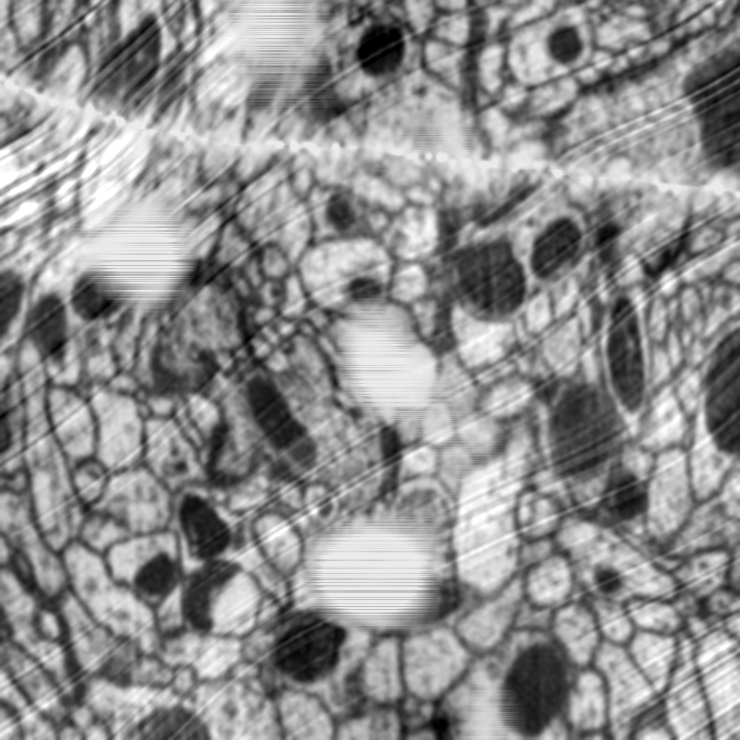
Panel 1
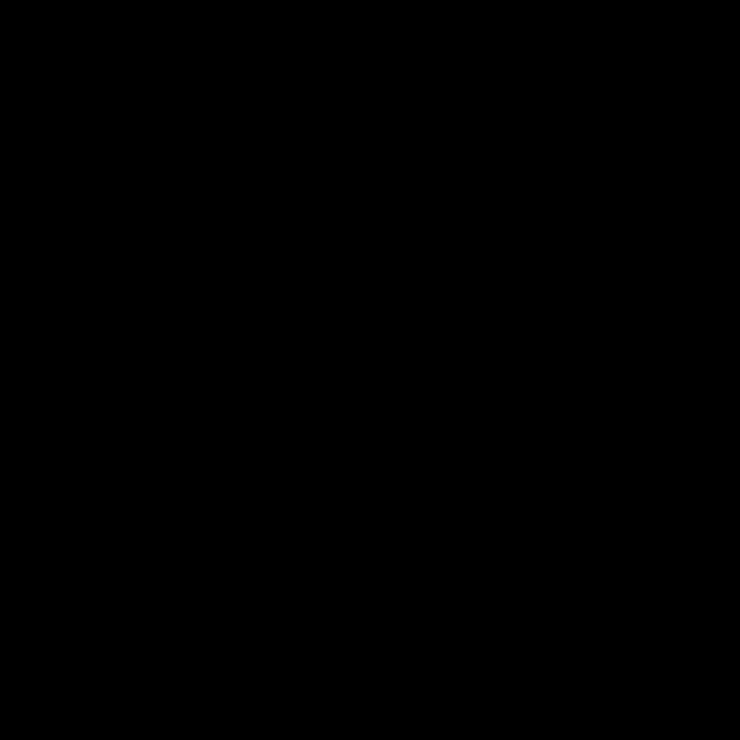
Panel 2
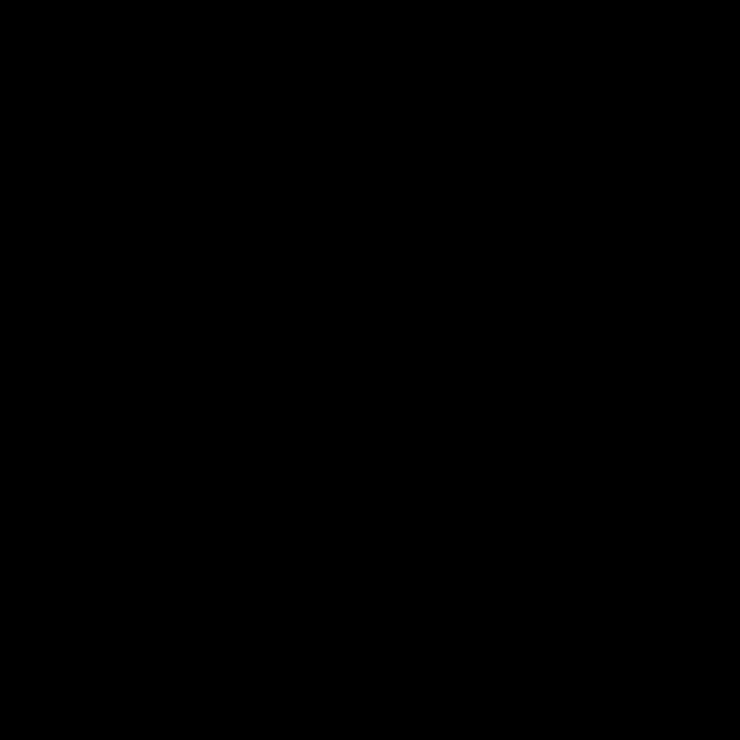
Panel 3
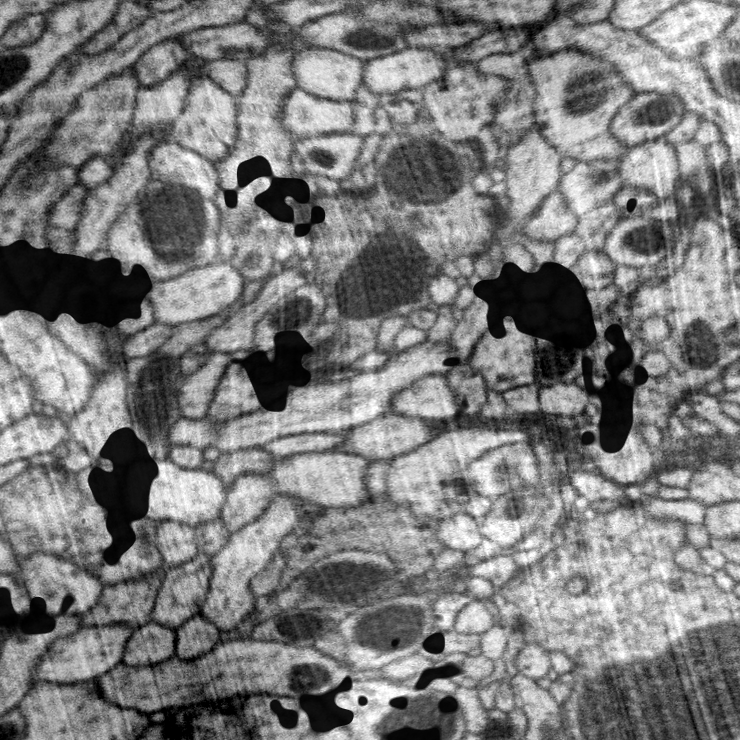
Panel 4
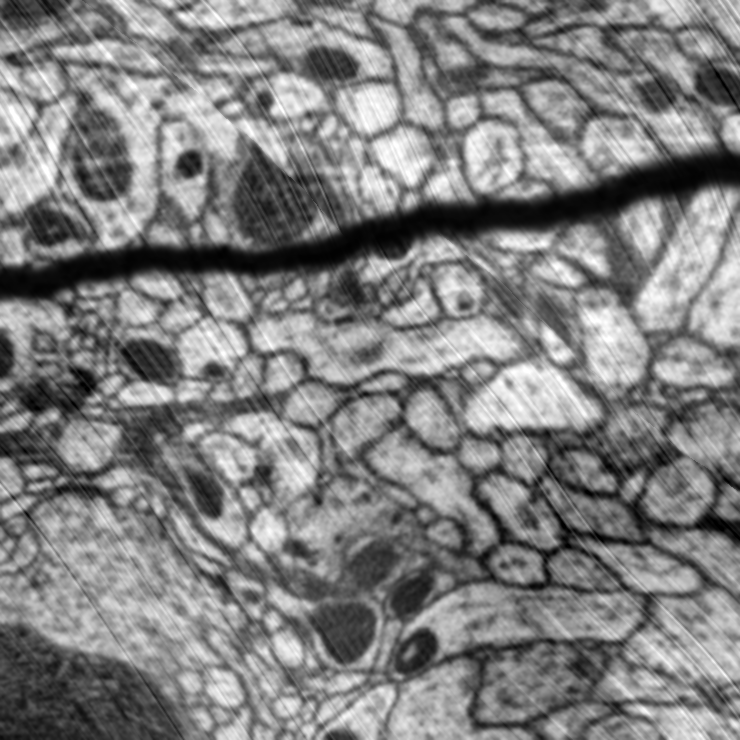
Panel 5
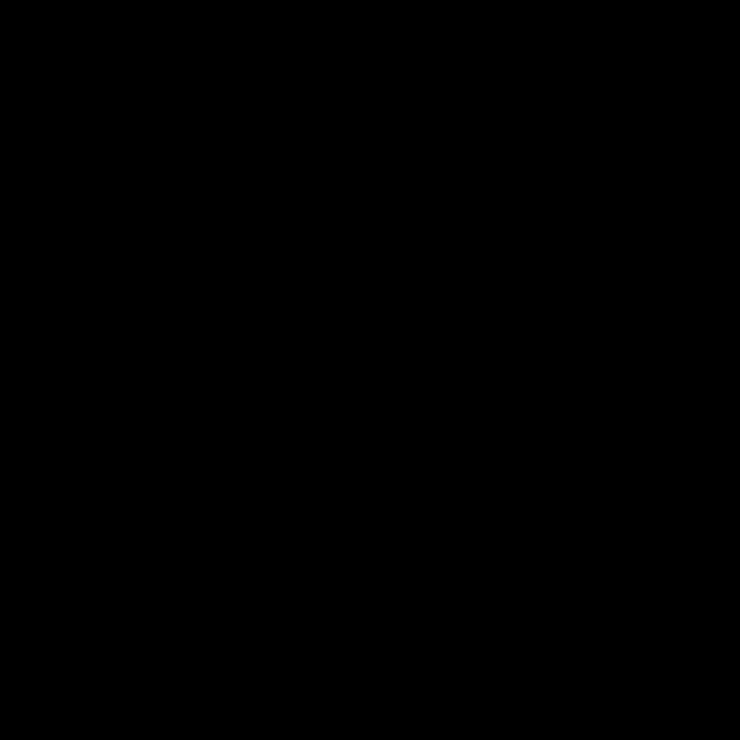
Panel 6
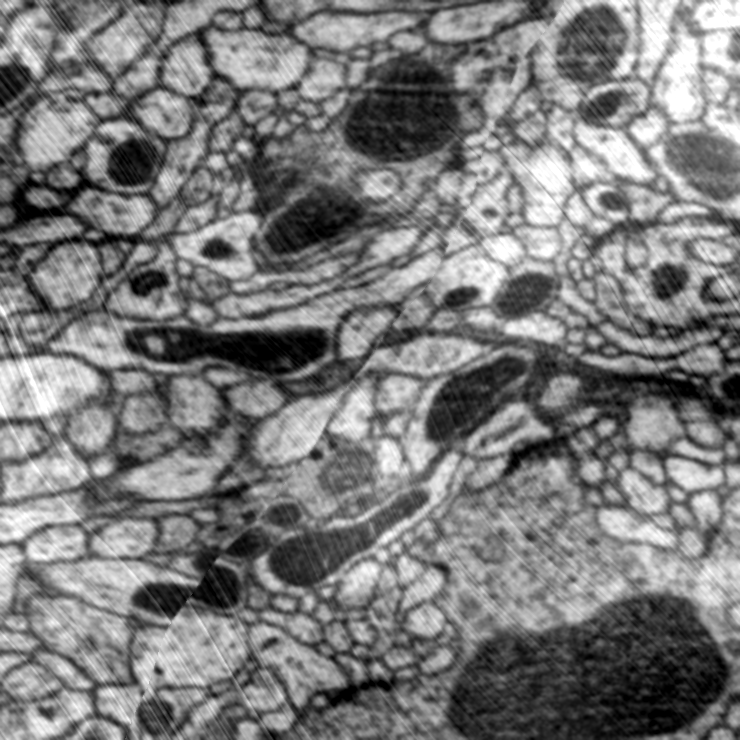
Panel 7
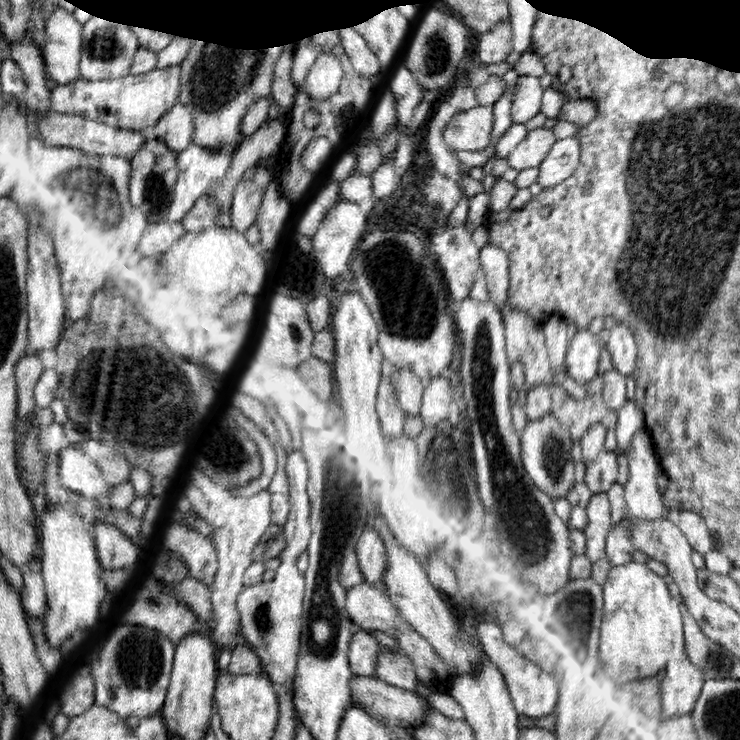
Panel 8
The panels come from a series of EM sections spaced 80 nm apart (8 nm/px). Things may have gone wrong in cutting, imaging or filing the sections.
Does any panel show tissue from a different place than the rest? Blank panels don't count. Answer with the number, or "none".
none

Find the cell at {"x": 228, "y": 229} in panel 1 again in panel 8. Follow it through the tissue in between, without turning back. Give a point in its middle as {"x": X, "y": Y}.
{"x": 156, "y": 239}

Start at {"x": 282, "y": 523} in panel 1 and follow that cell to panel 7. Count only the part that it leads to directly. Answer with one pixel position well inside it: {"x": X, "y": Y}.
{"x": 117, "y": 215}

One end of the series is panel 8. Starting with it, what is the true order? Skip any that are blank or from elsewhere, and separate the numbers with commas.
8, 7, 5, 4, 1

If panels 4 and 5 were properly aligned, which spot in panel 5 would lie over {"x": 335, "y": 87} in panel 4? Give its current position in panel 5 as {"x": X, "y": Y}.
{"x": 369, "y": 119}

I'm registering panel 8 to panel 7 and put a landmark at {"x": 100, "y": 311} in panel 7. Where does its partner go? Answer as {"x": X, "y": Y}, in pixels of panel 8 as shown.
{"x": 291, "y": 679}

